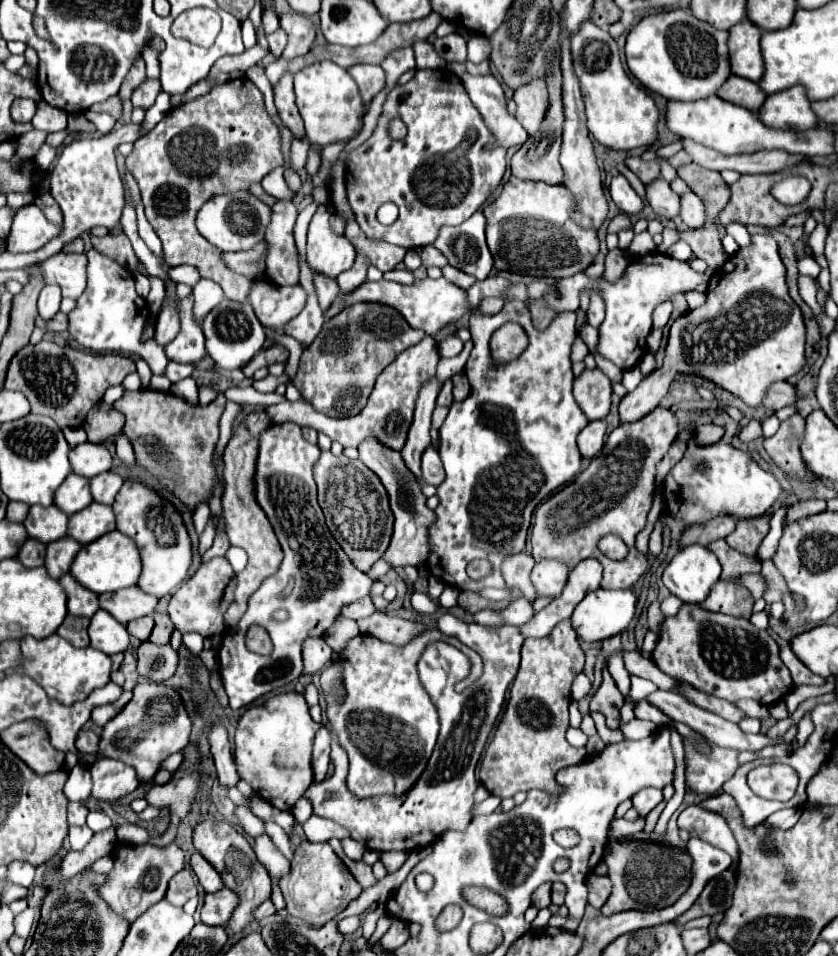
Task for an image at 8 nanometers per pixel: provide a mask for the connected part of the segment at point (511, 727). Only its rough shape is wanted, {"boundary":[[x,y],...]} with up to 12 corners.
{"boundary":[[571,620],[527,638],[479,778],[557,792],[585,654]]}

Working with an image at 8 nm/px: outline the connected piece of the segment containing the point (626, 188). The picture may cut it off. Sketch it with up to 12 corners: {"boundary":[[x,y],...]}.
{"boundary":[[623,174],[609,184],[609,194],[627,216],[639,216],[643,200]]}

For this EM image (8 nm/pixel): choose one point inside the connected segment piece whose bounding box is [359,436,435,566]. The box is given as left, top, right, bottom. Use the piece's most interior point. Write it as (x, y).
(409, 546)

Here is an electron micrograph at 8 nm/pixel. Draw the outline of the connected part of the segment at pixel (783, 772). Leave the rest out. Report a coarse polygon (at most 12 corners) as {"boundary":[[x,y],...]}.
{"boundary":[[787,764],[749,772],[749,786],[767,800],[791,800],[797,772]]}

